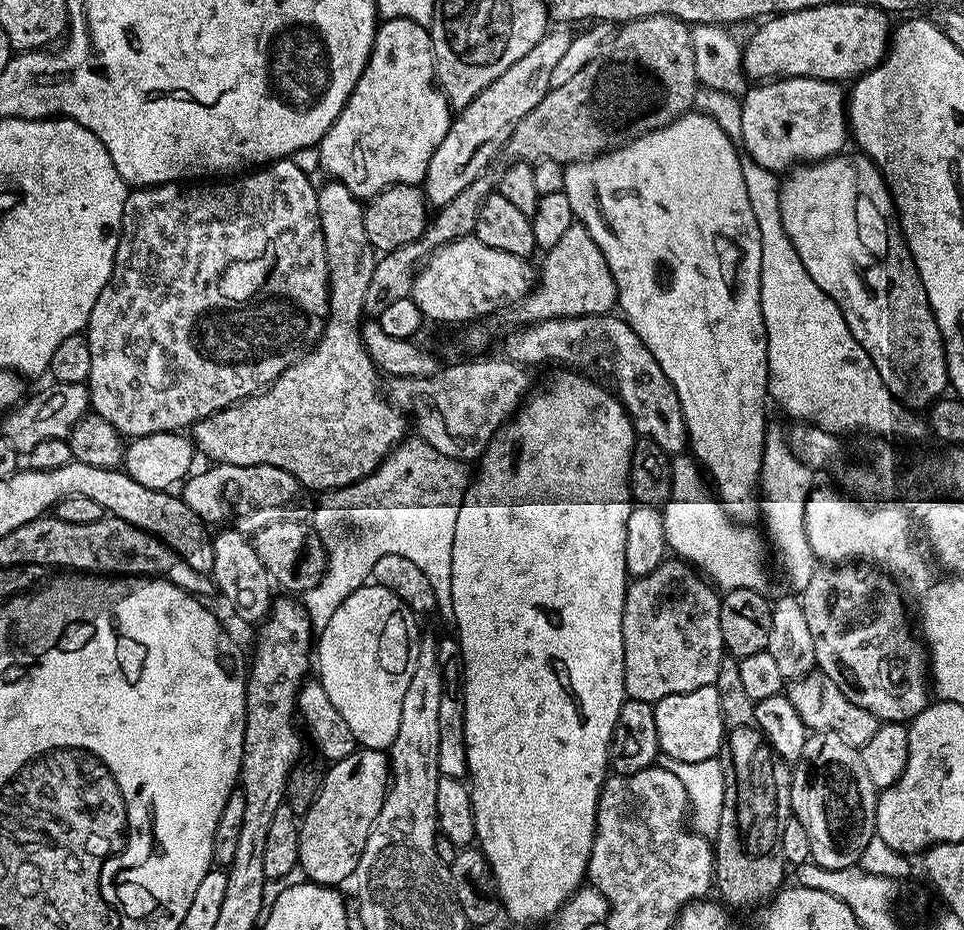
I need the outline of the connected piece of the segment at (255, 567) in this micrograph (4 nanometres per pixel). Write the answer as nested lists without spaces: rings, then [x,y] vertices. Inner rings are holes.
[[[233,527],[219,529],[213,535],[214,566],[211,570],[213,583],[218,592],[222,592],[227,602],[234,608],[238,617],[246,622],[261,623],[272,608],[274,585],[251,539]]]

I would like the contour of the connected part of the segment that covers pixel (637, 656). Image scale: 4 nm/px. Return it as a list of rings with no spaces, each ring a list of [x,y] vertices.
[[[668,558],[658,566],[658,570],[637,576],[629,583],[622,614],[624,691],[627,699],[655,705],[657,700],[670,694],[686,694],[716,683],[722,662],[726,659],[720,621],[721,593],[695,571],[699,572],[691,563]]]

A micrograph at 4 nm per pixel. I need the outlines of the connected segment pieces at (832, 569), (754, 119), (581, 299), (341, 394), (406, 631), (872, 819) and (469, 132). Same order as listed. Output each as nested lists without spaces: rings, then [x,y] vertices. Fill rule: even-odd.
[[[856,562],[839,566],[820,566],[817,567],[810,582],[806,582],[806,586],[802,590],[802,603],[806,622],[810,625],[810,634],[814,634],[816,663],[819,671],[828,676],[830,682],[834,682],[834,686],[838,686],[838,690],[842,690],[842,694],[846,694],[846,698],[850,698],[850,702],[854,702],[854,706],[862,706],[862,710],[870,710],[870,714],[874,714],[876,719],[881,722],[911,722],[920,711],[928,707],[930,703],[930,697],[928,697],[928,692],[930,696],[930,657],[925,645],[917,637],[917,641],[912,637],[912,628],[908,625],[908,612],[904,609],[905,597],[891,576],[885,574],[879,567],[861,566]]]
[[[781,76],[777,79],[770,80],[767,82],[753,83],[751,85],[751,87],[752,87],[752,89],[750,89],[749,92],[745,94],[745,96],[742,96],[742,99],[740,100],[740,113],[742,114],[742,130],[738,134],[738,140],[739,140],[739,143],[742,145],[742,148],[743,148],[742,143],[744,143],[745,149],[743,148],[743,151],[746,153],[746,156],[747,156],[746,151],[748,151],[748,156],[750,159],[752,159],[749,161],[751,161],[751,163],[753,165],[755,165],[755,167],[764,168],[764,169],[766,169],[767,172],[770,172],[773,174],[784,174],[784,173],[787,173],[789,171],[789,169],[791,169],[793,166],[799,165],[801,162],[815,162],[818,160],[827,160],[829,156],[835,156],[835,155],[843,153],[845,151],[844,143],[846,143],[846,142],[849,143],[849,140],[850,140],[850,116],[849,116],[849,113],[846,111],[846,92],[845,92],[845,89],[843,92],[843,90],[840,89],[843,87],[841,87],[841,85],[839,83],[837,83],[837,81],[835,81],[835,80],[819,80],[818,78],[802,78],[801,76]]]
[[[574,222],[570,230],[566,230],[566,234],[562,234],[562,238],[558,238],[555,246],[547,249],[543,256],[544,265],[538,268],[538,279],[522,301],[525,321],[606,316],[617,307],[618,293],[610,274],[610,266],[598,242],[590,238],[588,229],[583,224]]]
[[[328,182],[325,188],[319,189],[318,210],[328,263],[328,318],[320,340],[255,396],[247,396],[192,425],[190,439],[195,451],[201,457],[209,456],[209,461],[230,466],[278,466],[278,470],[286,470],[286,474],[295,478],[301,489],[317,488],[320,494],[328,494],[366,478],[405,439],[404,431],[407,428],[409,431],[410,424],[388,403],[381,385],[380,388],[376,385],[378,369],[374,356],[364,349],[360,337],[360,319],[366,316],[366,290],[378,259],[376,249],[366,238],[365,205],[344,184]]]
[[[368,582],[334,610],[334,618],[319,633],[314,648],[319,682],[361,748],[391,749],[398,734],[402,698],[414,678],[422,639],[416,620],[417,613],[390,590]]]
[[[812,732],[799,760],[795,761],[792,774],[790,802],[792,815],[806,829],[810,837],[810,860],[826,870],[855,868],[860,863],[862,852],[876,835],[876,798],[878,790],[866,774],[866,766],[860,757],[860,749],[833,732]]]
[[[556,26],[545,32],[534,50],[522,54],[522,58],[518,58],[518,62],[514,62],[506,74],[498,74],[498,78],[490,82],[490,86],[486,86],[478,98],[474,98],[474,102],[455,113],[451,126],[446,130],[446,138],[438,142],[438,150],[434,150],[430,158],[422,181],[422,191],[433,205],[447,204],[462,194],[462,190],[481,179],[479,176],[487,170],[488,163],[502,152],[518,122],[522,122],[522,118],[526,118],[526,114],[530,114],[530,110],[542,102],[552,87],[554,66],[558,66],[558,61],[566,55],[573,37],[573,33],[564,26]]]

